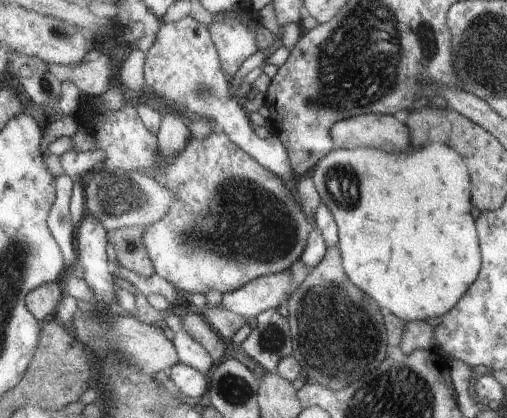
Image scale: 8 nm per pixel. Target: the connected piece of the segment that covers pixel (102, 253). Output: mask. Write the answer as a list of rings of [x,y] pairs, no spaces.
[[[85,214],[80,221],[78,234],[76,234],[77,266],[79,266],[82,278],[88,283],[96,300],[102,302],[99,307],[103,308],[103,304],[110,304],[114,298],[114,278],[110,272],[110,262],[106,256],[106,227],[94,215]]]

